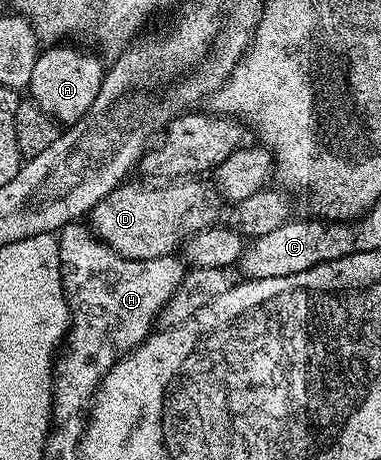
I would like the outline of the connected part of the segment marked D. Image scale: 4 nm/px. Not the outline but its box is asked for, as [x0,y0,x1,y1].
[88,176,224,260]

